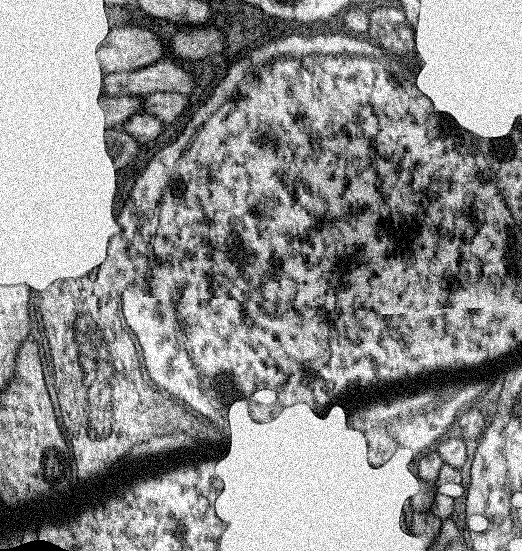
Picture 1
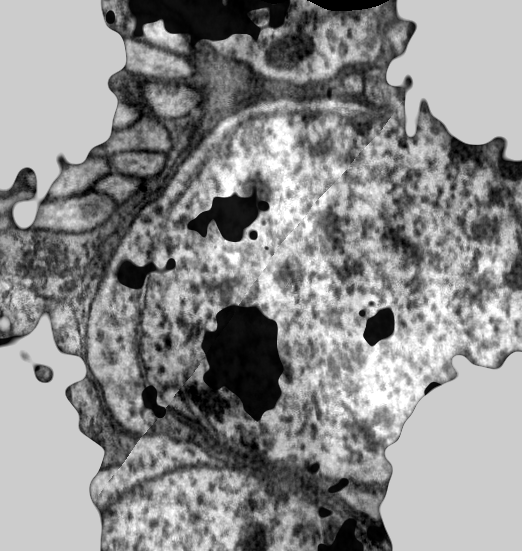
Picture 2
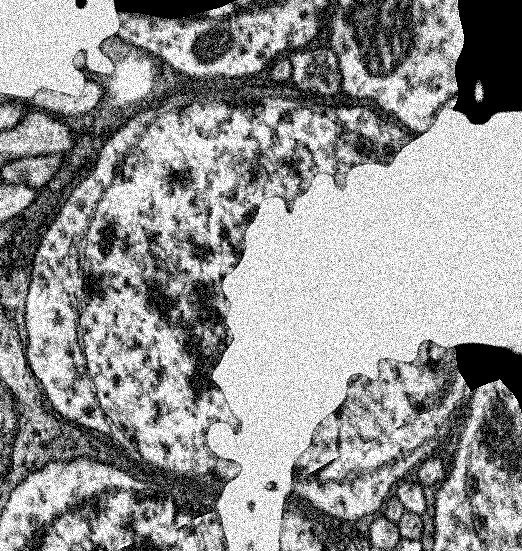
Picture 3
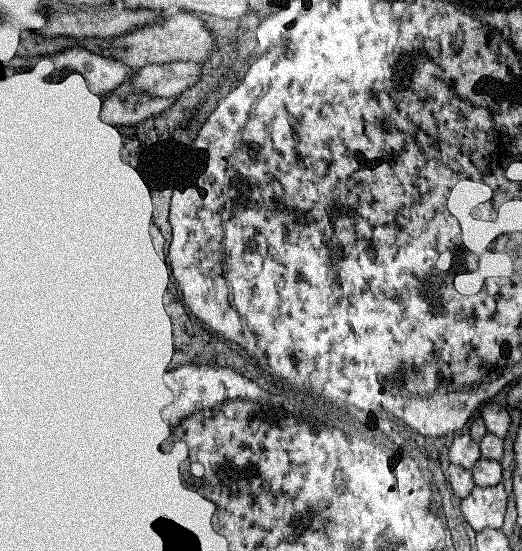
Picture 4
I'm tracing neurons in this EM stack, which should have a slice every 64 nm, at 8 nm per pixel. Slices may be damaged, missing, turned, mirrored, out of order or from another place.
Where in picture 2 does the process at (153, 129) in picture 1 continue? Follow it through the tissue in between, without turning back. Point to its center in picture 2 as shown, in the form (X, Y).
(122, 187)

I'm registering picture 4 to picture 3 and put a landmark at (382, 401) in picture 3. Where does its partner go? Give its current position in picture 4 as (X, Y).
(509, 309)

